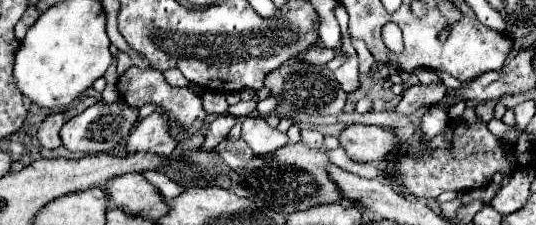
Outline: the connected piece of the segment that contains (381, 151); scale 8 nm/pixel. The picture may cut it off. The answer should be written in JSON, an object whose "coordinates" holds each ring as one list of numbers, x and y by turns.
{"coordinates":[[352,124,338,138,348,156,356,162,386,160,390,152,396,152,402,146,402,140,394,134,394,130,378,126]]}

